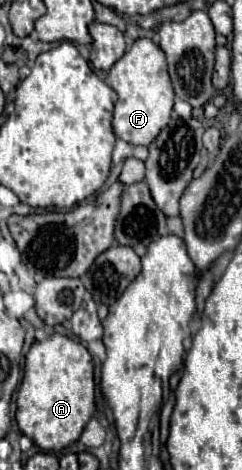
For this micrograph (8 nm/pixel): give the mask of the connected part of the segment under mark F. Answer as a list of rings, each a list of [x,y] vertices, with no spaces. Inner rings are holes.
[[[148,37],[136,39],[112,65],[106,81],[118,93],[112,119],[116,137],[132,145],[150,145],[158,137],[158,131],[170,121],[170,111],[174,105],[174,89],[166,67],[166,55],[160,45]]]

